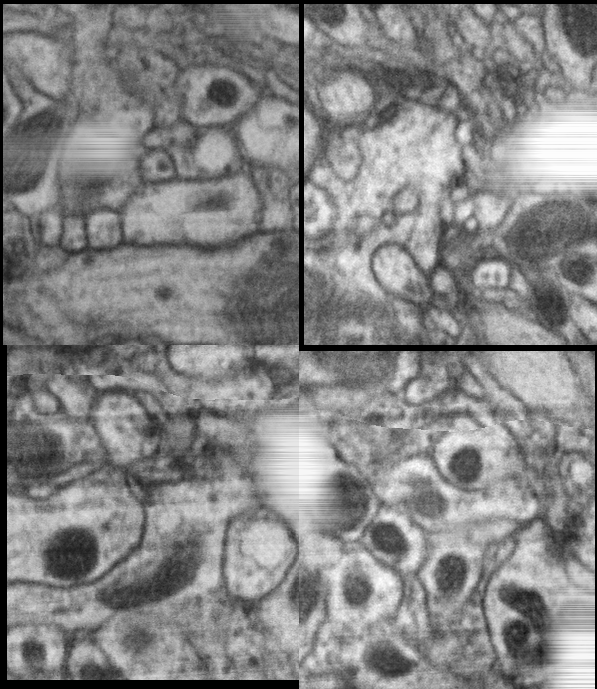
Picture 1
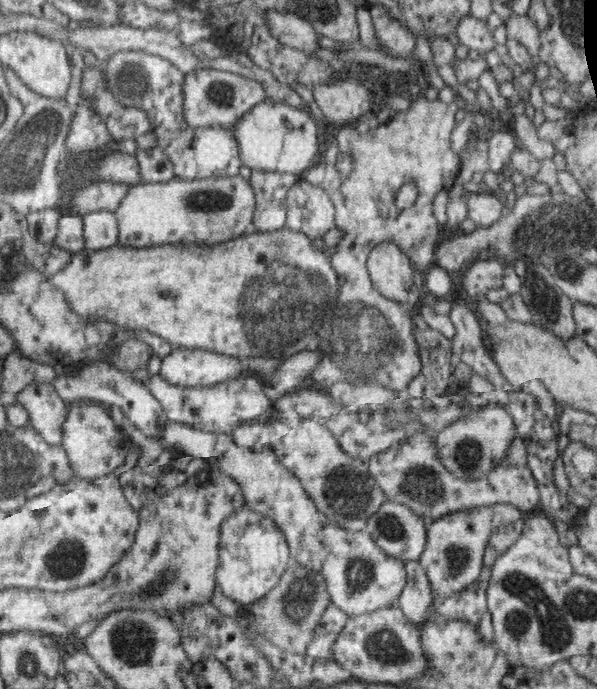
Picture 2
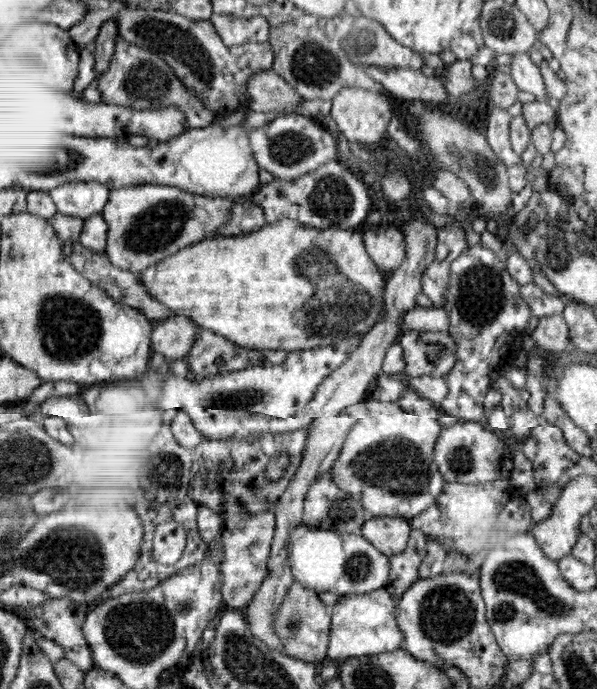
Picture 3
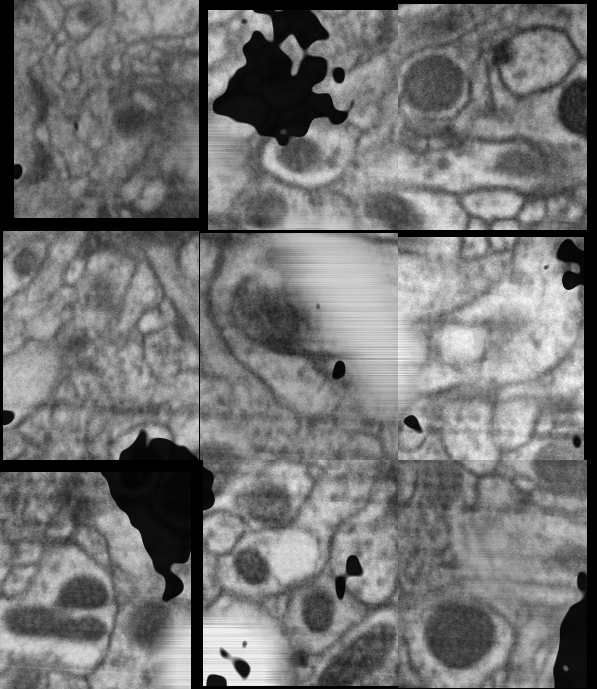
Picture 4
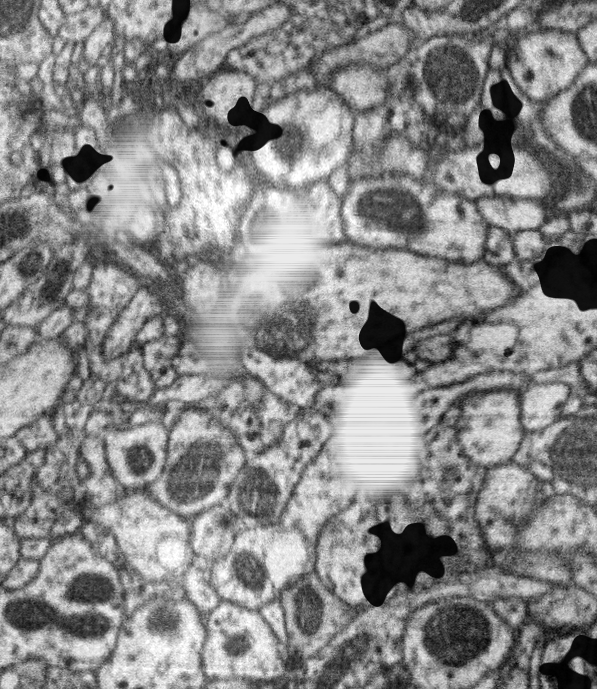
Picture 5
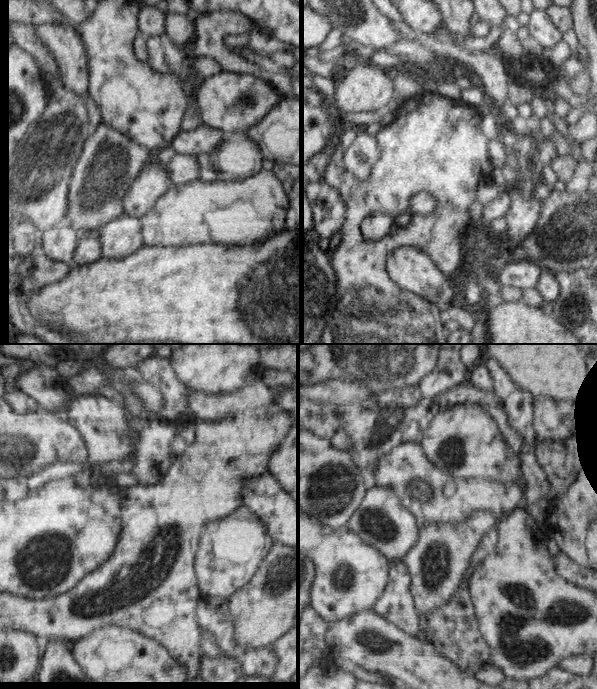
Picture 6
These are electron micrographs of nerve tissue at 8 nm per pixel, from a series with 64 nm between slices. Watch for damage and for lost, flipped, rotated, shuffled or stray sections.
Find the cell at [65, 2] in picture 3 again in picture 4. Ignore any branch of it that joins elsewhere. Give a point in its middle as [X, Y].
[538, 16]

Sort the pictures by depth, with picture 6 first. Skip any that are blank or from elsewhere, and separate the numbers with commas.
6, 1, 2, 5, 4, 3

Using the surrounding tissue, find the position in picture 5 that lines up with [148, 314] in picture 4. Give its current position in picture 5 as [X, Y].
[151, 326]

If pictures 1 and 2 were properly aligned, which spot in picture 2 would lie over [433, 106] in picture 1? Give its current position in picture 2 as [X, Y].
[429, 107]

